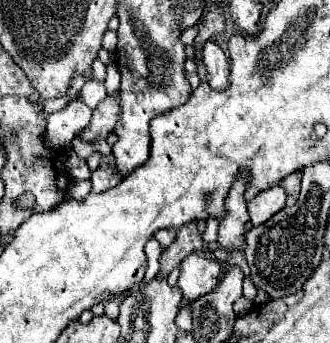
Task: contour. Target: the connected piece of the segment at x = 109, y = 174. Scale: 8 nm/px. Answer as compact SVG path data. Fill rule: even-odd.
M113 155L103 157L99 169L93 171L93 175L91 175L91 183L93 183L93 189L91 189L91 191L93 191L93 193L103 193L103 191L107 191L117 179L123 179L123 177L121 177L121 173L117 171L117 167L115 167L115 163L113 163Z

